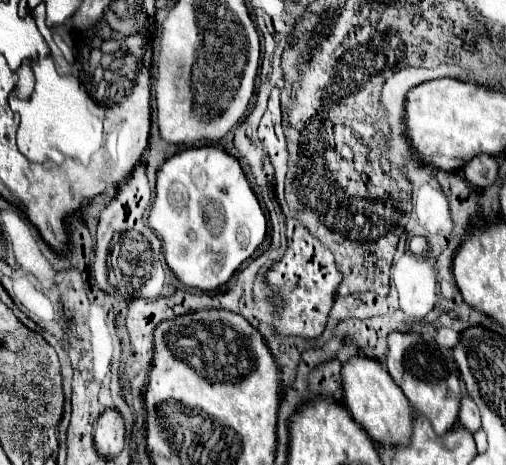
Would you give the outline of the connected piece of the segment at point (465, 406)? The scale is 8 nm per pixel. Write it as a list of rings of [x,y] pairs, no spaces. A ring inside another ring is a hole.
[[[464,396],[460,400],[460,412],[458,412],[458,422],[470,430],[470,432],[476,432],[480,428],[480,412],[478,412],[478,406],[476,402],[470,398],[470,396]]]

